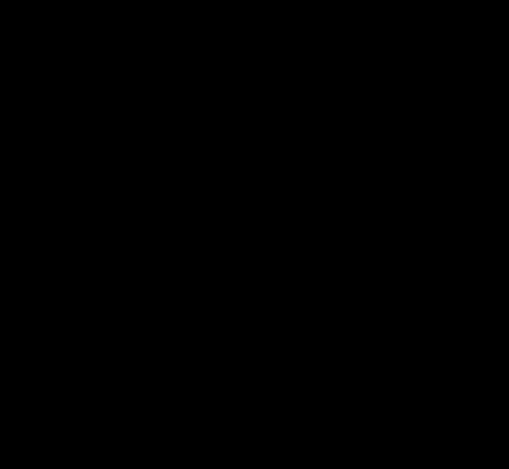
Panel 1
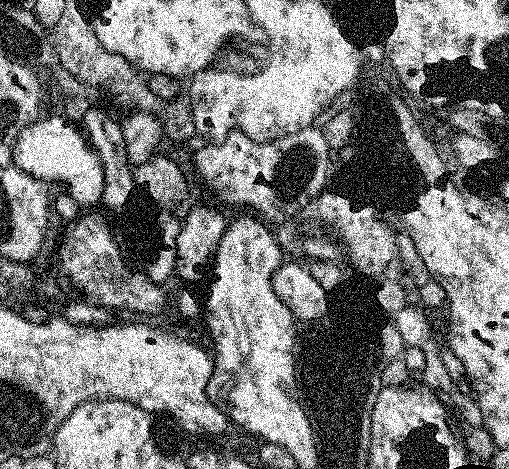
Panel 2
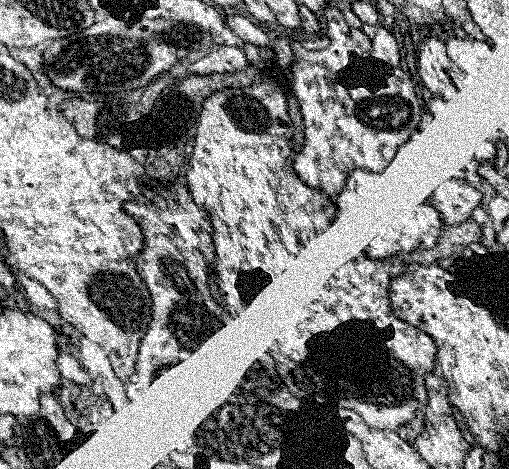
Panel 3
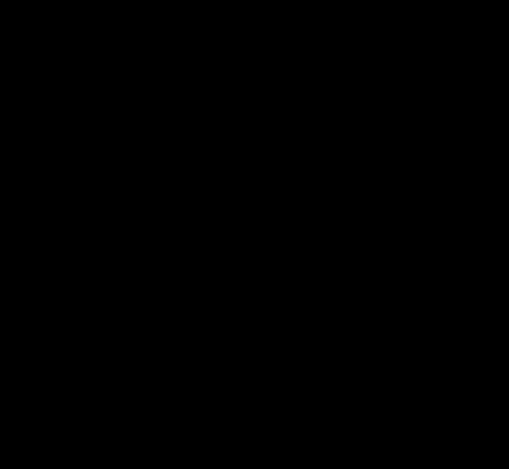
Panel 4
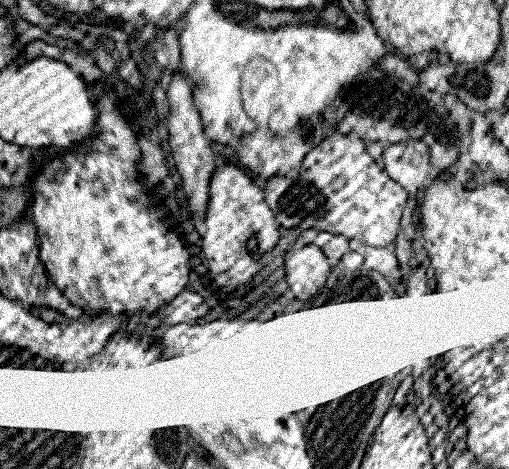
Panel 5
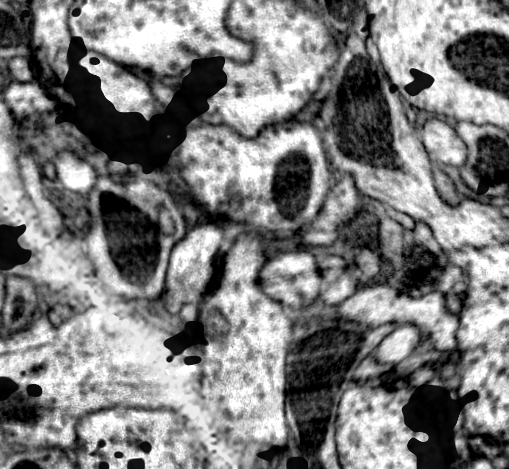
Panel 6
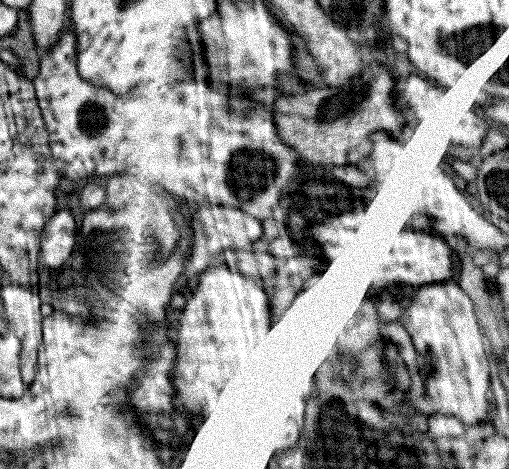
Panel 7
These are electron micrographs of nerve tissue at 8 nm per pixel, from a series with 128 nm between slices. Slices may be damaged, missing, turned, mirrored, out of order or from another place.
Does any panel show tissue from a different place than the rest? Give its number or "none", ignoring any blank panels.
3

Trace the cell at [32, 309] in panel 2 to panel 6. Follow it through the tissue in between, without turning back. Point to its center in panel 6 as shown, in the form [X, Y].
[61, 313]

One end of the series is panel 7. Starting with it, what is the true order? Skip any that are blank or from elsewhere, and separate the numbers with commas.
7, 6, 2, 5

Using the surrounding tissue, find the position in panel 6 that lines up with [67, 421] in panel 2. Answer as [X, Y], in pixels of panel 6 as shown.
[93, 417]

